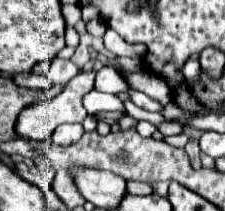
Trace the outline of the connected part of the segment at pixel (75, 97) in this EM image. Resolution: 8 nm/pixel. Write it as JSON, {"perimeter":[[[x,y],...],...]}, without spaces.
{"perimeter":[[[78,72],[80,76],[74,76],[66,88],[54,96],[52,100],[46,100],[46,102],[36,102],[34,106],[28,106],[20,112],[20,118],[18,118],[18,124],[16,124],[16,130],[20,136],[28,138],[28,140],[50,140],[50,136],[54,134],[54,130],[60,126],[60,124],[66,124],[66,122],[82,122],[88,112],[86,108],[82,106],[82,98],[84,94],[88,94],[90,90],[94,90],[94,78],[96,78],[96,72]]]}

